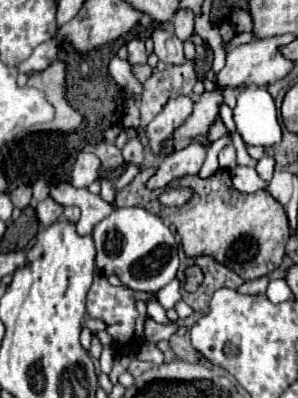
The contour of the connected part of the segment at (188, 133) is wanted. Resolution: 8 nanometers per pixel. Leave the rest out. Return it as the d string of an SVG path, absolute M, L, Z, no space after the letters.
M214 89L212 93L202 93L200 99L194 103L194 113L188 117L188 123L184 123L184 127L180 127L180 131L176 131L176 135L172 135L172 139L168 139L164 145L180 149L184 147L184 143L188 143L188 139L192 139L192 135L200 135L200 127L204 127L204 123L208 123L212 115L218 115L218 105L222 101L224 99L218 89Z

